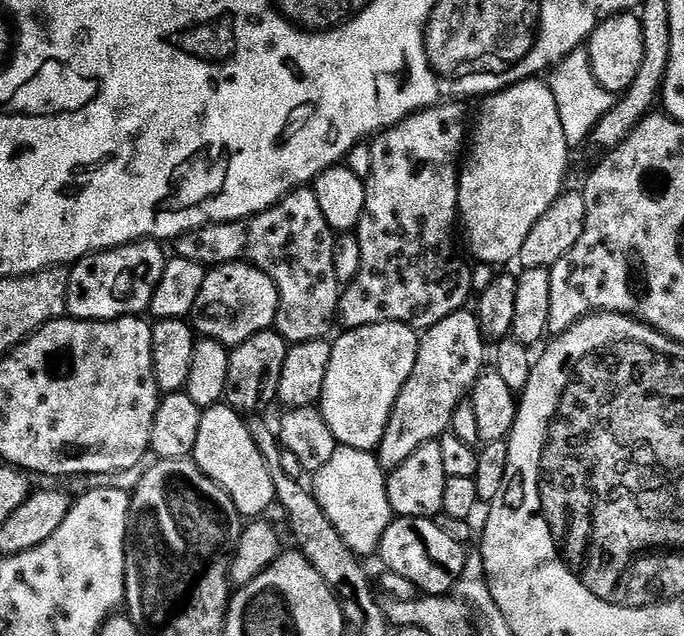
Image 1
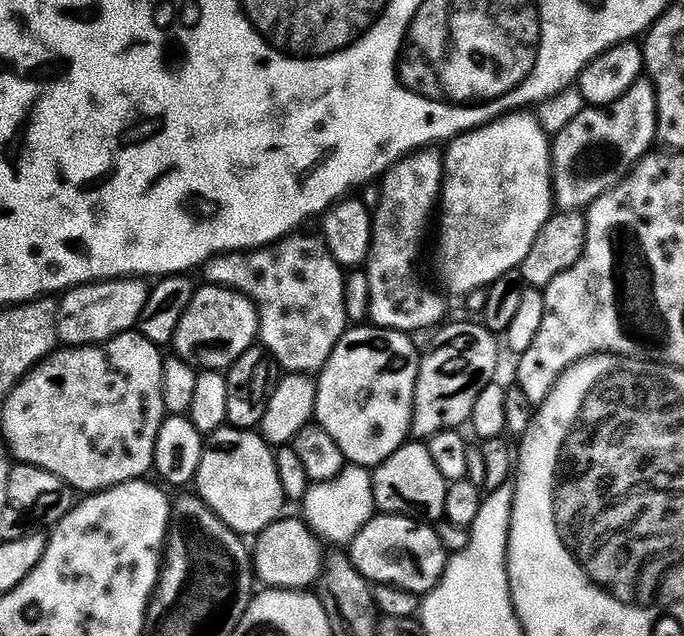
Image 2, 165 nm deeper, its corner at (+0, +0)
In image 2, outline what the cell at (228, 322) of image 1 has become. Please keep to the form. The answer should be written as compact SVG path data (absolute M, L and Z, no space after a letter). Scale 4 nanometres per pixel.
M205 283L197 287L190 306L186 306L186 314L182 314L182 322L178 322L175 355L197 370L224 374L246 350L253 348L259 334L260 313L247 296L234 288Z

